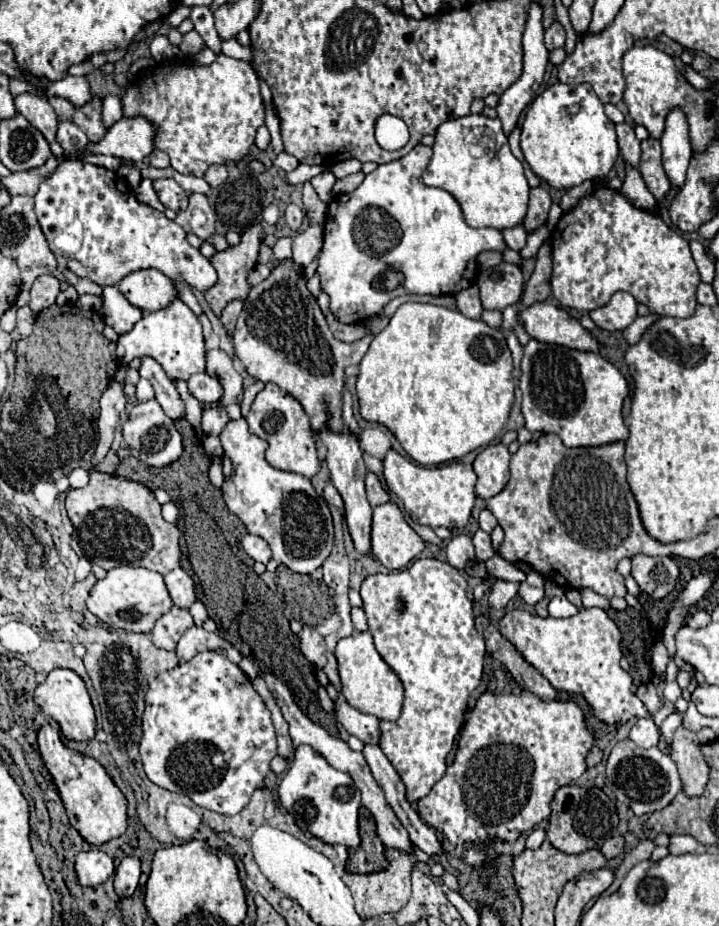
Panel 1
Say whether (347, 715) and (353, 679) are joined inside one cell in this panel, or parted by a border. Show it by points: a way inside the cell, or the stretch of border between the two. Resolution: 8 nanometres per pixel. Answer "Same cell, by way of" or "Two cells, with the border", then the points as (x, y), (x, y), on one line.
Two cells, with the border (341, 696), (359, 712), (377, 716), (380, 721)

